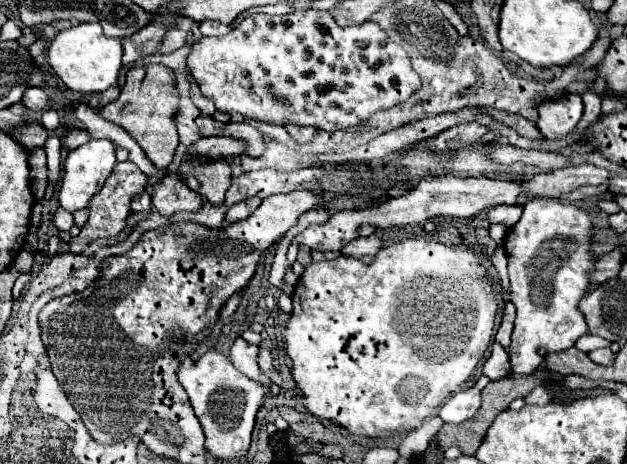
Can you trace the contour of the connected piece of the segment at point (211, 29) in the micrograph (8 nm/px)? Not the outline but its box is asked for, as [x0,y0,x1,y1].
[200,20,230,36]

